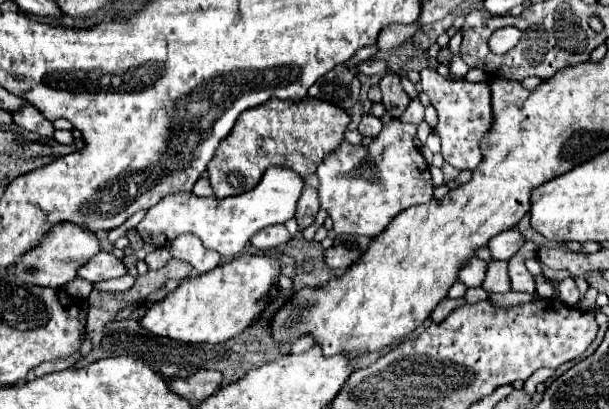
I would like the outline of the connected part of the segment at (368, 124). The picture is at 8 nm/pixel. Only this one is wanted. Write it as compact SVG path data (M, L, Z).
M363 114L361 124L359 124L359 132L363 136L377 136L381 132L381 120L373 114Z

